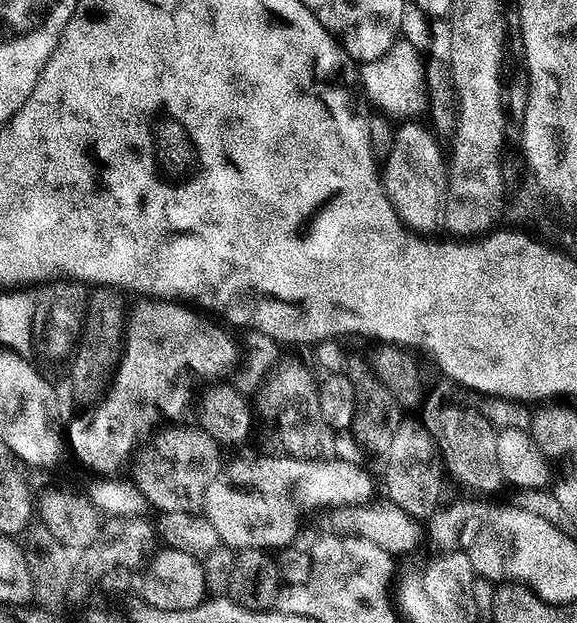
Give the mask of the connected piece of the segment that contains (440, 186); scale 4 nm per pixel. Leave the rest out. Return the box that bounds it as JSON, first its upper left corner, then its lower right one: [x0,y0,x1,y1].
[382,119,447,231]

